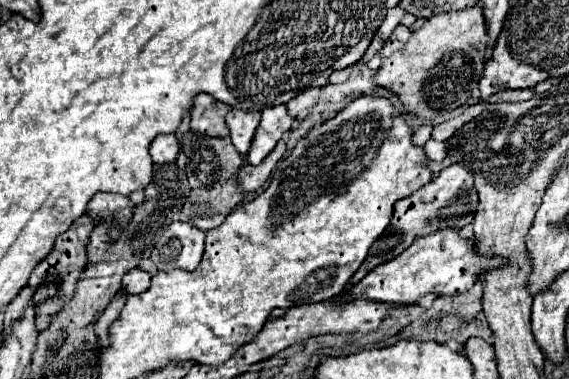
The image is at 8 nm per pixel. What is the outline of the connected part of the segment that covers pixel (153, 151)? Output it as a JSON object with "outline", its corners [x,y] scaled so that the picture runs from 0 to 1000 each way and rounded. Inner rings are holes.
{"outline":[[[278,356],[264,383],[264,409],[271,430],[306,430],[313,414],[316,383],[306,356]]]}

